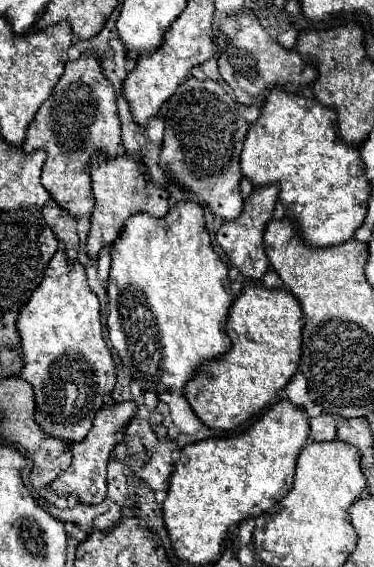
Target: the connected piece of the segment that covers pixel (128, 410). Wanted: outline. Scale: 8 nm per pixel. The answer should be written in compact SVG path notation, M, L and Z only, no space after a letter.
M123 402L123 404L113 404L111 408L103 406L97 412L97 418L93 420L93 428L89 430L89 434L85 436L85 442L73 444L71 452L73 452L73 462L69 466L69 470L65 474L61 474L55 482L49 484L49 490L57 496L77 496L77 500L81 504L99 504L105 500L107 496L107 462L109 456L113 452L113 448L117 444L123 442L125 436L125 426L129 424L129 420L137 414L137 404L135 402Z

